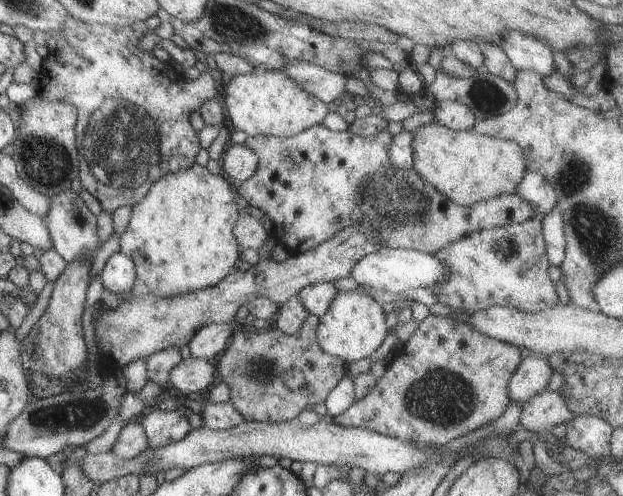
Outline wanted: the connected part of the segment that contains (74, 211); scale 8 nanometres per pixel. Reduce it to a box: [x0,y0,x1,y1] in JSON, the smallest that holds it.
[42,188,102,264]

